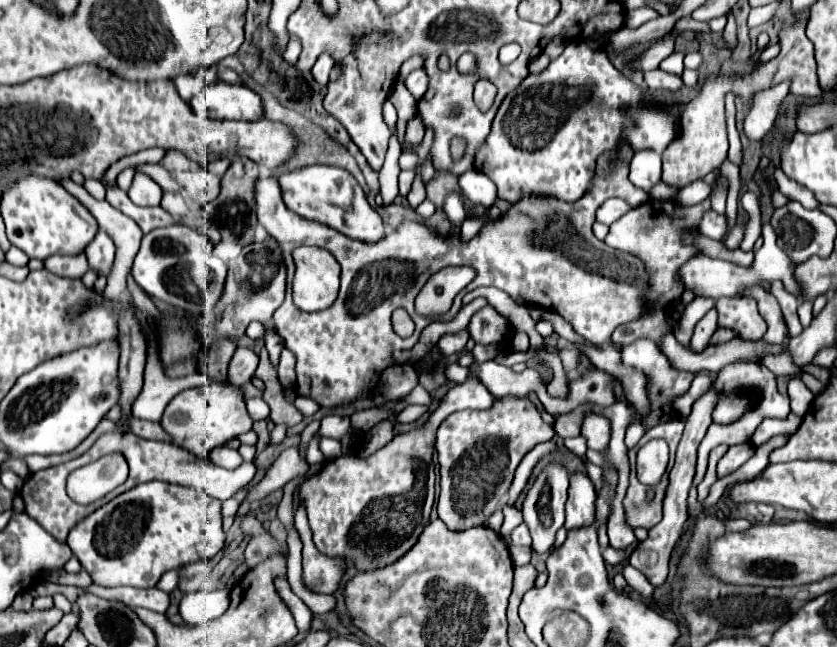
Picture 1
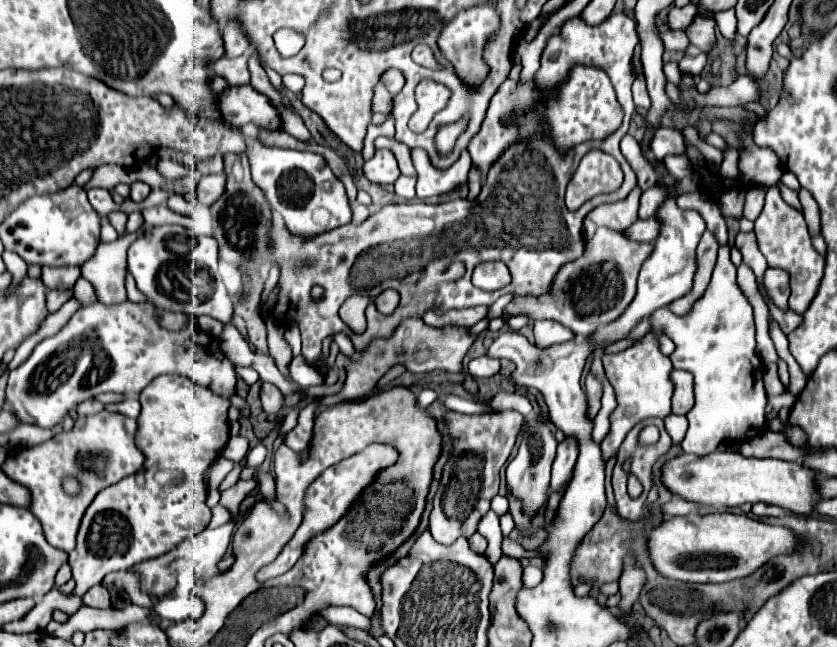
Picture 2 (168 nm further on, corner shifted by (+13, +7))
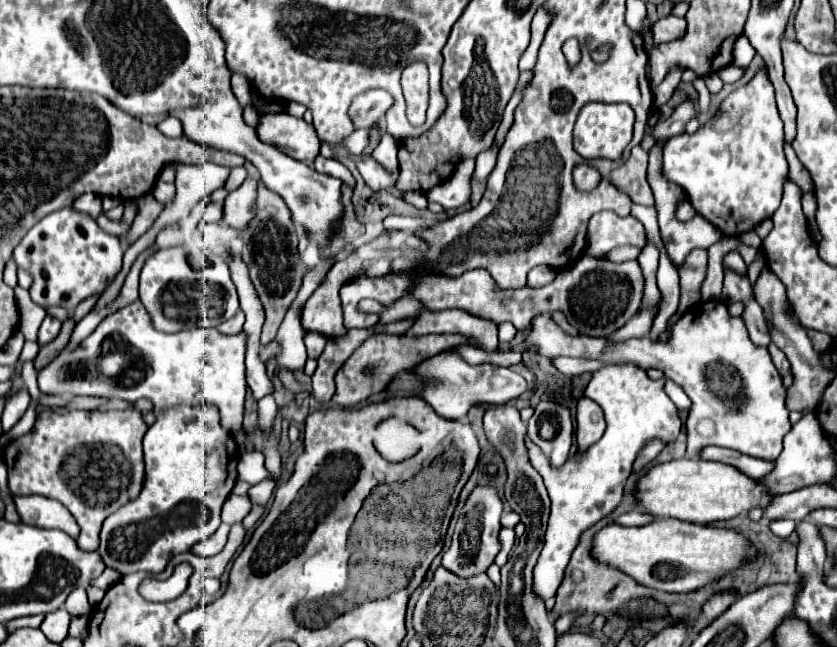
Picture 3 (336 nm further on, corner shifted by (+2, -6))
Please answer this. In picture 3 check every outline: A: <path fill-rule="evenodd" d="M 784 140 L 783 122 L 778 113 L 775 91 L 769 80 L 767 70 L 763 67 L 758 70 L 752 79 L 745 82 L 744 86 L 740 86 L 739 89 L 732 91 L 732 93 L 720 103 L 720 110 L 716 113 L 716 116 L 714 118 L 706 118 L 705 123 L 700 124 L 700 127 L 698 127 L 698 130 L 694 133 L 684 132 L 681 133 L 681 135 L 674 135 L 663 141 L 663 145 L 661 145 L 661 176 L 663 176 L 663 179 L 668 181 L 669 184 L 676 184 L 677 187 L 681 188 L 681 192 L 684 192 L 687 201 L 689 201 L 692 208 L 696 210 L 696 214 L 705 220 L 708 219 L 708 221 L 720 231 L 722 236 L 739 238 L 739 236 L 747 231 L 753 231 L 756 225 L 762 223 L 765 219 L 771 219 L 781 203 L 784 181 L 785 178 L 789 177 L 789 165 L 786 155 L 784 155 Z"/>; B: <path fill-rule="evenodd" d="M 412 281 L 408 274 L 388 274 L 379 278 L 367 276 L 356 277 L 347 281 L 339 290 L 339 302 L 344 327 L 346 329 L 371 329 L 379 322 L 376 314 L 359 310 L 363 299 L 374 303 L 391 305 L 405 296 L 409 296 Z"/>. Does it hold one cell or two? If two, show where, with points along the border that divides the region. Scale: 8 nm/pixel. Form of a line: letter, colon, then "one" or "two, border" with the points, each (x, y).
A: one
B: one

